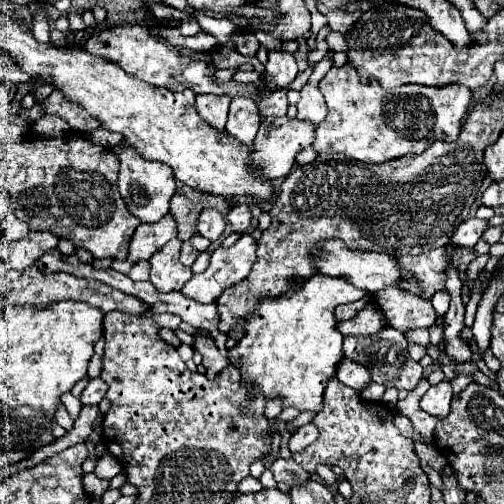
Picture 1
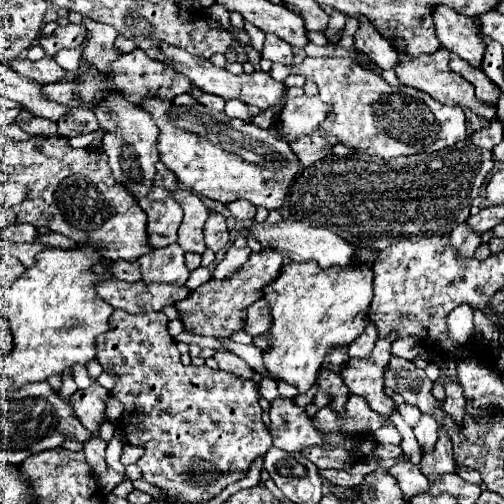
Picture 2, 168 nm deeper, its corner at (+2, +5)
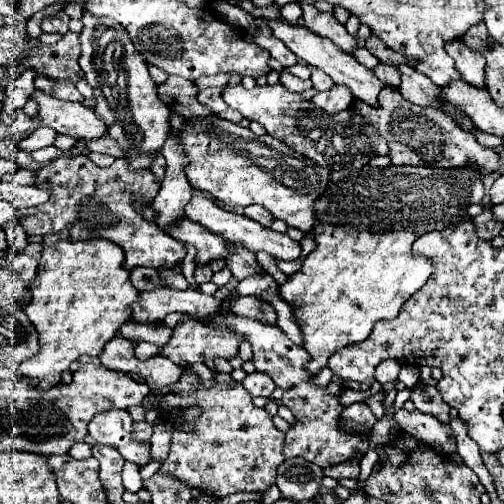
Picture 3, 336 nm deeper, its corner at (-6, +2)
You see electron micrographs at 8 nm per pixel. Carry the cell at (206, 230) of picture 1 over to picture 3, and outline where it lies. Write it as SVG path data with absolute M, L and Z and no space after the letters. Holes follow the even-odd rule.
M236 247L236 251L232 251L232 255L228 255L226 259L228 269L232 271L232 275L242 281L250 275L256 275L260 271L260 265L256 261L256 255L252 251L244 251L240 247Z

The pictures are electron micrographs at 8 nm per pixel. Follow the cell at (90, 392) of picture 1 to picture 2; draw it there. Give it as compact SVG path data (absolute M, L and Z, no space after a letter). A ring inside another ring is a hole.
M94 382L90 388L74 392L70 400L72 400L74 412L80 418L80 422L84 424L84 428L88 428L90 432L96 434L98 424L106 420L104 408L106 408L106 400L108 400L108 390Z

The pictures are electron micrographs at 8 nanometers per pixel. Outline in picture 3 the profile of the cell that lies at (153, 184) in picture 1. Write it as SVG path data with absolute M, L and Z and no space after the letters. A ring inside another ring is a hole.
M84 11L82 21L80 67L88 85L94 89L94 99L98 101L96 115L108 123L108 135L128 151L130 167L144 169L170 135L170 109L158 97L156 83L148 73L148 63L132 45L128 31L114 19L96 17L88 11Z

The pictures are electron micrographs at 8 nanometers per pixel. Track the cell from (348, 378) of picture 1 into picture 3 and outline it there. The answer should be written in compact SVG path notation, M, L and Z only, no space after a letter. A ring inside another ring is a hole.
M400 409L396 413L396 423L402 431L420 439L420 443L424 443L424 445L430 445L430 447L438 445L448 455L456 453L454 433L452 433L450 425L438 421L434 415L426 415L426 413L420 413L420 411L410 413L406 409Z

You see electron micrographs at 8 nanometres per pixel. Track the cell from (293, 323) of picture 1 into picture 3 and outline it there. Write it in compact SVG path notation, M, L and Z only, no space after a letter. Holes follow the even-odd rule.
M320 225L314 229L314 237L318 243L316 251L304 259L298 273L288 275L288 281L280 285L280 293L294 305L294 317L302 329L306 351L312 357L306 371L318 375L338 349L356 339L364 341L376 321L394 319L408 297L428 281L434 265L428 257L412 253L412 243L418 237L412 227L346 231Z

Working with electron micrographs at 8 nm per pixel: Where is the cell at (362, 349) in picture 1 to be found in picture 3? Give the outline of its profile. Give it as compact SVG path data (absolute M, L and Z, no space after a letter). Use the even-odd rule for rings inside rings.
M416 385L412 389L412 401L416 405L418 411L422 413L430 413L430 415L436 415L442 423L448 423L450 421L450 407L444 403L442 395L438 393L436 387L422 387L422 385Z

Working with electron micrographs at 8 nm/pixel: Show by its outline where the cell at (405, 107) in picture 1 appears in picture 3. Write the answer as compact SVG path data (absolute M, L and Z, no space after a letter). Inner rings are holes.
M388 87L388 91L380 95L380 107L368 107L366 103L354 103L354 109L362 117L366 117L380 131L380 135L388 141L392 165L442 167L442 169L476 165L482 177L498 171L500 167L498 153L492 153L484 145L480 145L474 139L474 135L460 131L456 123L452 123L446 115L440 115L440 111L428 111L428 107L416 107L414 103L404 101L400 91L394 87Z

